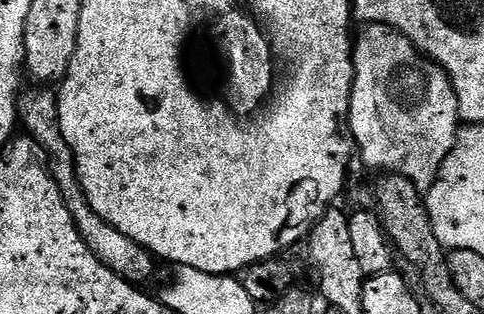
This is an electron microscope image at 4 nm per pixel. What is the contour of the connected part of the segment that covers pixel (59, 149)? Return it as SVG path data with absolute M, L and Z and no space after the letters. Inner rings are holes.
M35 88L39 90L24 89L17 99L19 108L19 118L24 131L29 132L34 138L36 147L40 151L47 153L45 165L47 171L51 173L51 179L57 184L65 204L75 221L75 227L79 230L79 235L83 237L83 242L93 252L93 256L102 266L108 266L120 278L132 284L144 284L155 274L157 259L150 250L141 244L137 244L125 232L121 232L111 222L107 222L89 204L87 194L83 190L83 185L79 182L79 170L75 166L75 157L61 132L61 120L59 119L59 100L54 89Z

